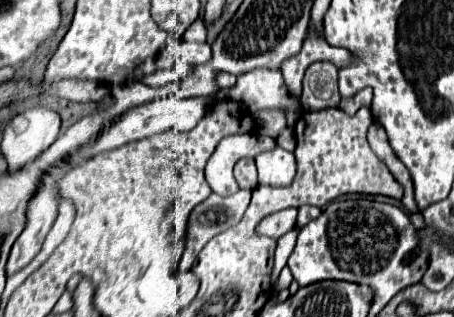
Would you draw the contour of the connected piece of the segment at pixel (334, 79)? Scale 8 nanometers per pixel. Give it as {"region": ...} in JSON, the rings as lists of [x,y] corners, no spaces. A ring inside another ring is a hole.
{"region":[[[314,62],[304,76],[304,90],[300,96],[304,110],[322,110],[326,106],[338,106],[338,70],[332,62]]]}

